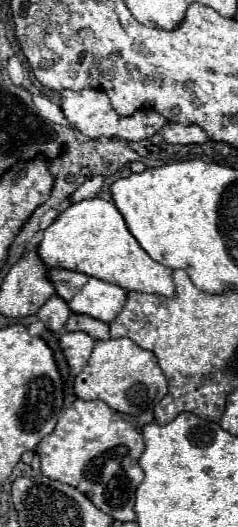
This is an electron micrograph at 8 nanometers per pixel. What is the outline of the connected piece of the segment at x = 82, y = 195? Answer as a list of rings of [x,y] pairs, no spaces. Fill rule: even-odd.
[[[95,175],[95,177],[89,177],[71,197],[69,197],[69,201],[81,201],[81,199],[93,199],[93,197],[97,197],[99,195],[99,191],[101,191],[101,185],[103,185],[103,177],[101,175]]]

